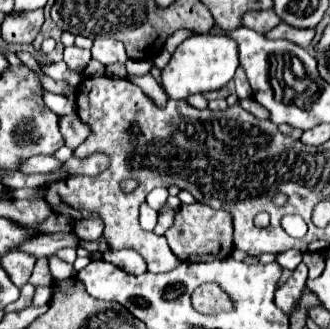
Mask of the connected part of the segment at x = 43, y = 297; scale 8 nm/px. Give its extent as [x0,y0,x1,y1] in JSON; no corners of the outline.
[33,286,57,306]

